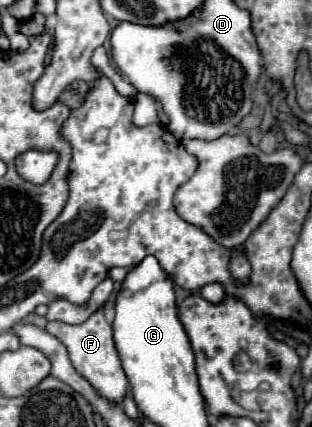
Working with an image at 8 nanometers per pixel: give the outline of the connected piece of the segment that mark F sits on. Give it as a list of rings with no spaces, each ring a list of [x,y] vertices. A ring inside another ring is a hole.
[[[98,308],[86,322],[82,324],[66,324],[66,322],[48,322],[46,330],[56,336],[70,352],[72,366],[110,402],[120,404],[124,394],[128,392],[130,384],[122,370],[116,346],[112,342],[112,326],[104,318],[104,310]]]

